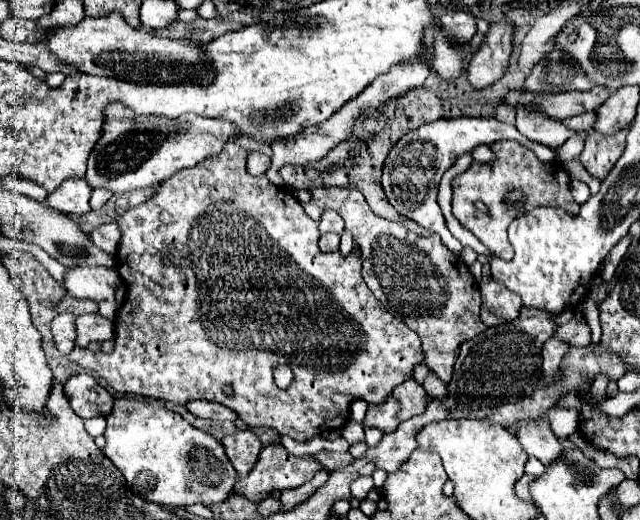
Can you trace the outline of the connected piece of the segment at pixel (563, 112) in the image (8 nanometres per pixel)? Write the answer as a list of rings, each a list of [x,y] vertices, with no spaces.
[[[593,86],[593,90],[589,90],[589,92],[543,94],[543,96],[521,94],[521,90],[513,90],[513,92],[507,92],[505,102],[509,106],[529,102],[533,106],[541,106],[541,110],[545,110],[545,114],[549,114],[551,118],[565,120],[565,118],[583,114],[583,112],[595,112],[609,96],[611,96],[611,90],[603,88],[603,86]]]

